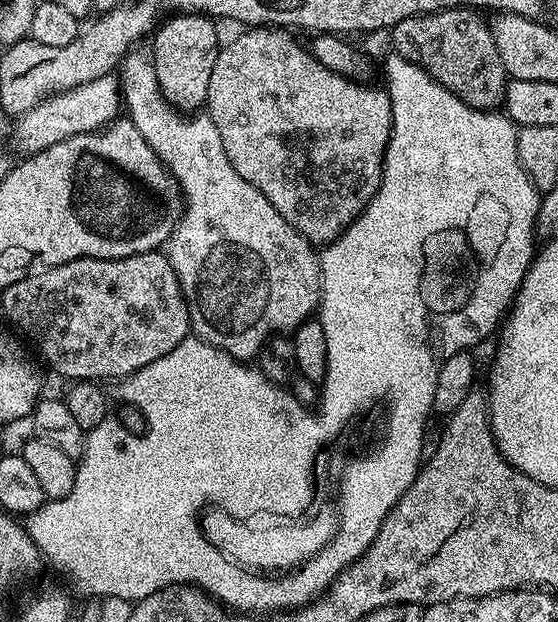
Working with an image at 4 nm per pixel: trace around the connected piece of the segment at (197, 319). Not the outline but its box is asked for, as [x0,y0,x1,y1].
[118,53,320,360]

